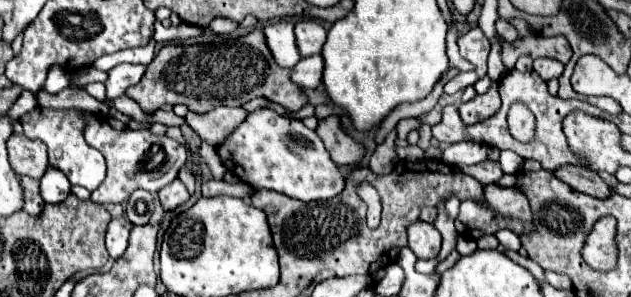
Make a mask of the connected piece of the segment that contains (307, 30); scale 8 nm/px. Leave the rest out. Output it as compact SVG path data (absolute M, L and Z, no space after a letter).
M300 21L296 23L296 41L302 57L310 57L322 51L326 43L326 29L316 21Z

